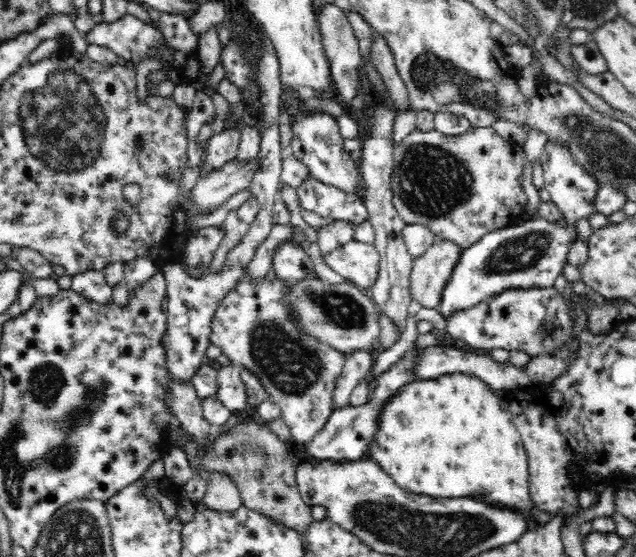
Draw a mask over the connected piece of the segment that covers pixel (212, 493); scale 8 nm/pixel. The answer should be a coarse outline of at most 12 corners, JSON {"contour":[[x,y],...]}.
{"contour":[[207,475],[202,502],[207,510],[231,514],[244,505],[231,477]]}

